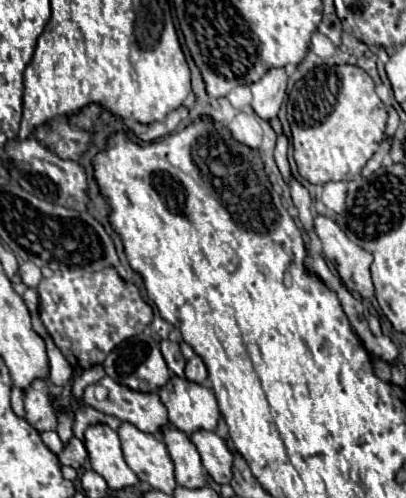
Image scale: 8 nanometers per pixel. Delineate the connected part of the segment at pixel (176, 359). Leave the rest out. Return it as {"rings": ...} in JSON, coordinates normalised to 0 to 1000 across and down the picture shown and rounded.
{"rings":[[[399,683],[394,687],[394,699],[399,699],[399,715],[414,731],[414,739],[433,751],[433,755],[453,755],[453,715],[443,707],[443,695],[433,687],[419,687],[419,683]]]}

